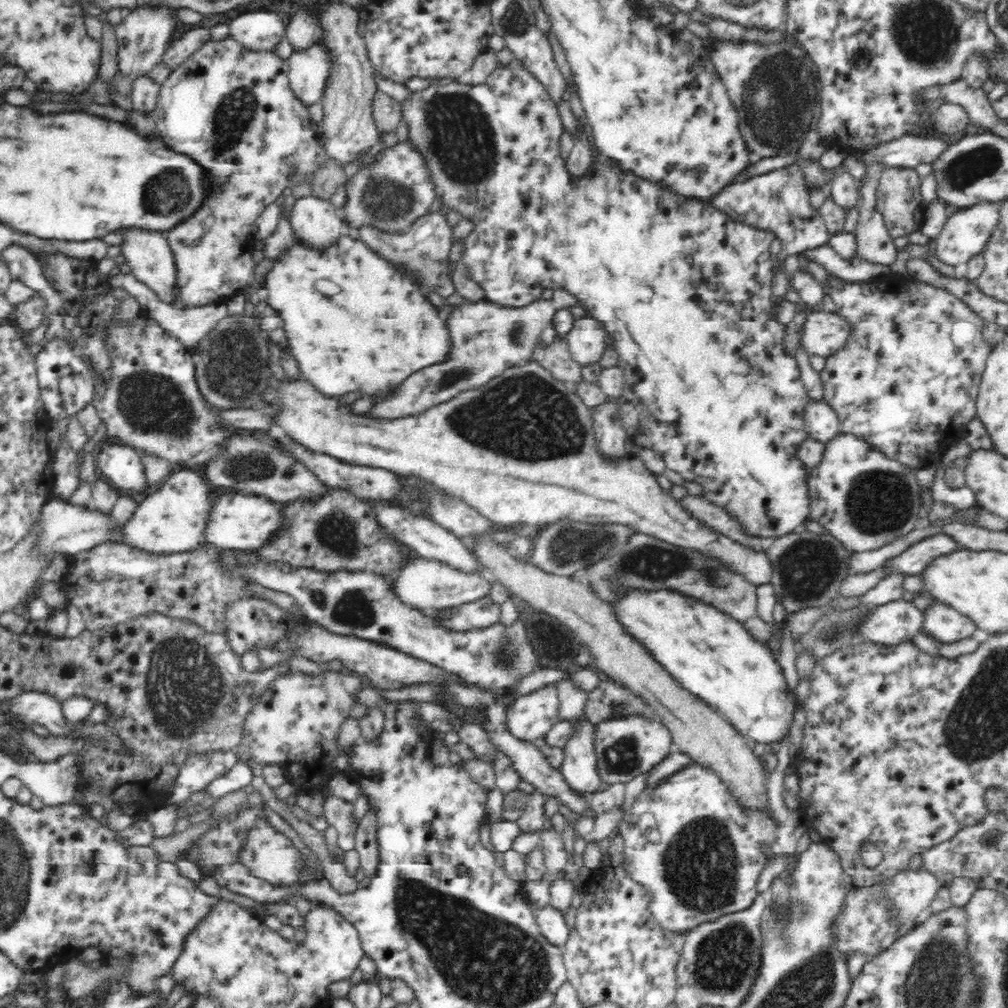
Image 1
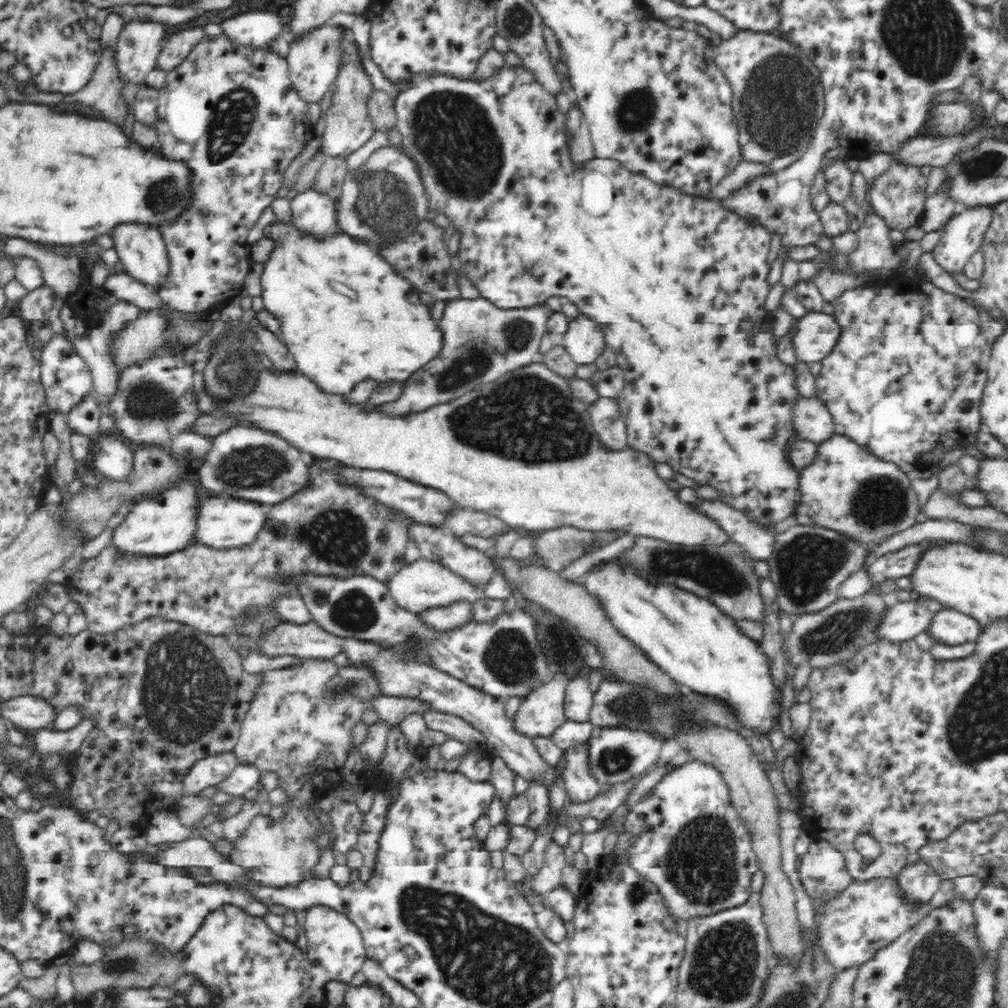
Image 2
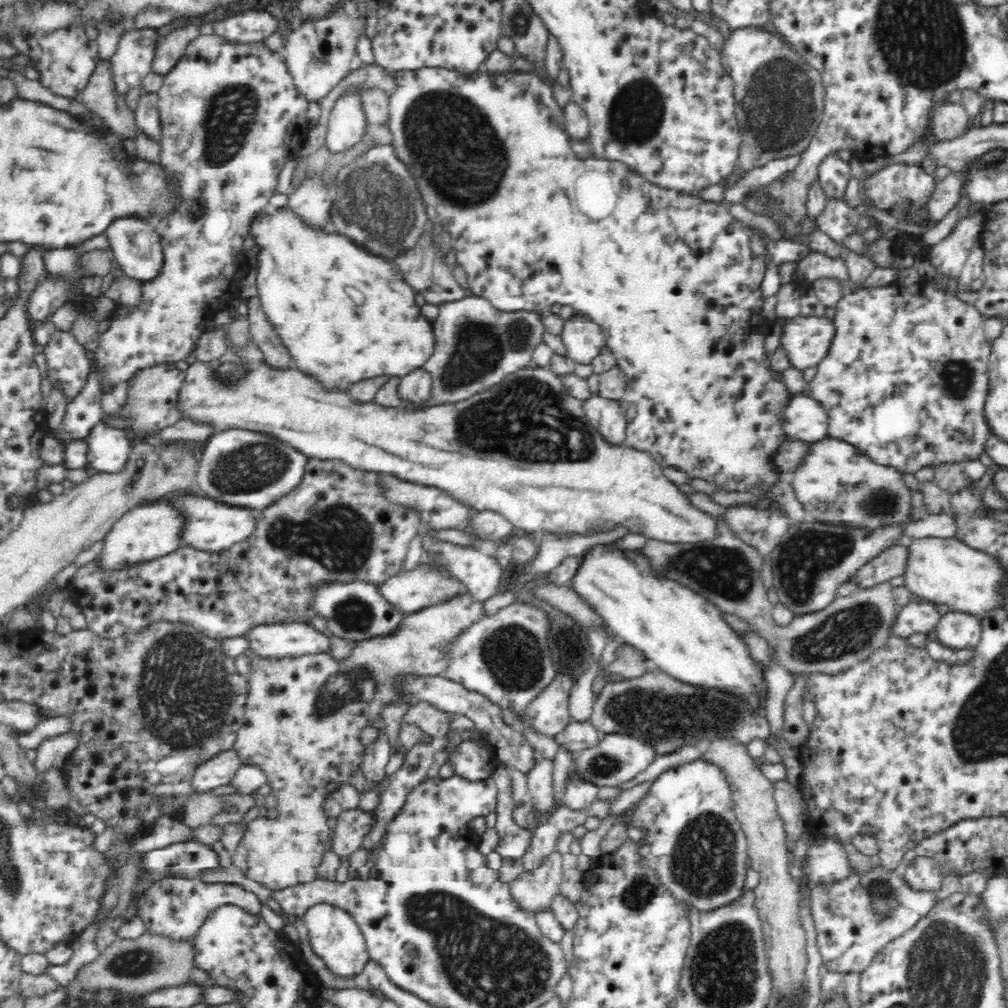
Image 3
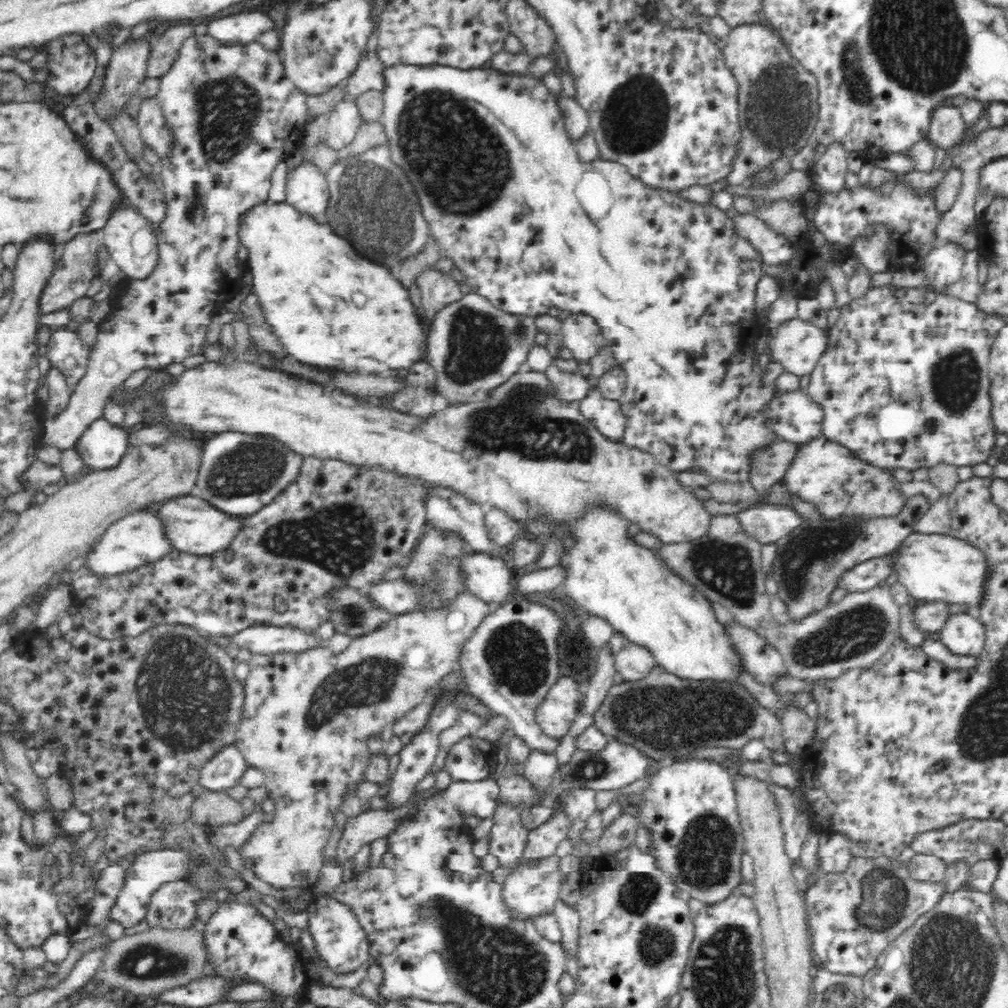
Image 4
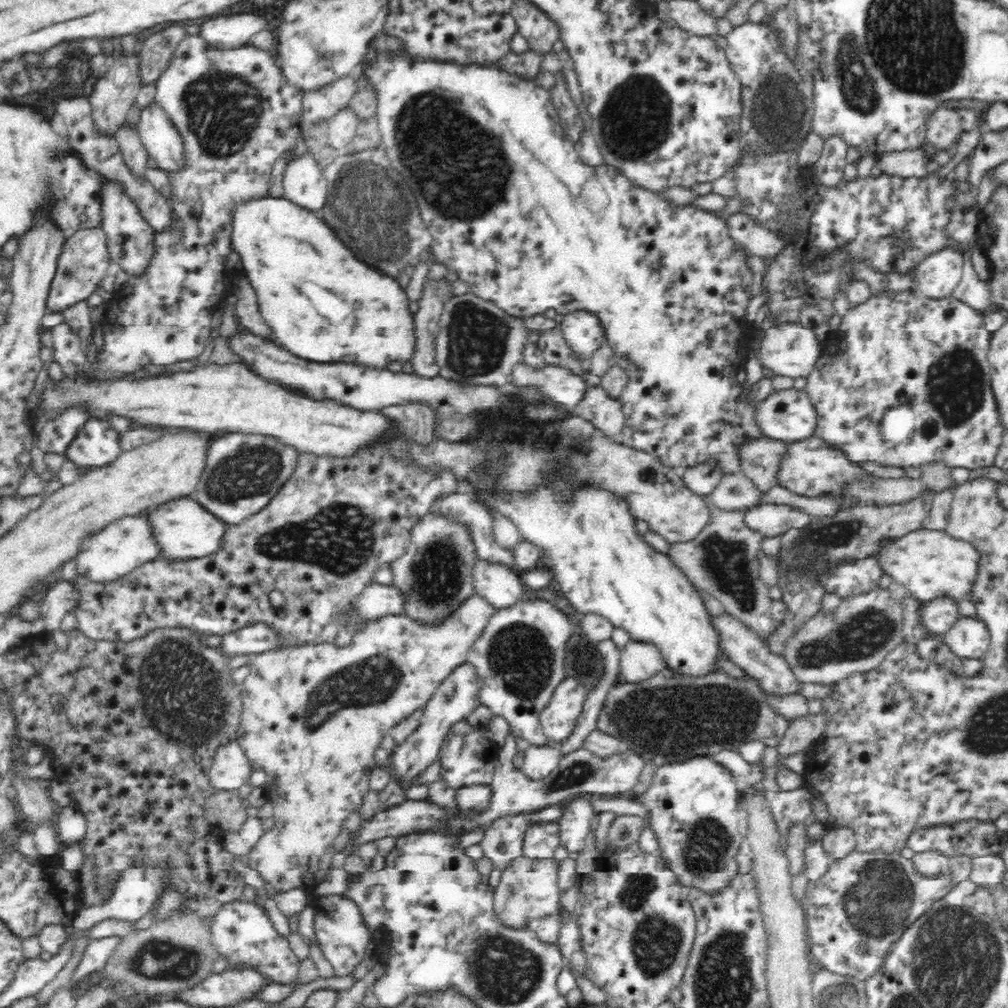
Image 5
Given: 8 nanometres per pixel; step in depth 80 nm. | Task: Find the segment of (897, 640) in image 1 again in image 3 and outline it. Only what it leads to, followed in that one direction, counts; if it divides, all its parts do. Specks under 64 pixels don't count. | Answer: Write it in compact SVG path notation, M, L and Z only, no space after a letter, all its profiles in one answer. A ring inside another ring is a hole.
M923 601L921 604L910 602L901 608L900 614L898 614L899 622L893 629L893 635L904 639L914 633L926 633L933 636L942 616L936 603L928 601Z

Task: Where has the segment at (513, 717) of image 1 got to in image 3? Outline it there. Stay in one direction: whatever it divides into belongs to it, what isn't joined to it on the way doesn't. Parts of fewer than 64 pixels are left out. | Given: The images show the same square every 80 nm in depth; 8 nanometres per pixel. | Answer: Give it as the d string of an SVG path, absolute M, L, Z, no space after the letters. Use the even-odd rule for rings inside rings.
M558 673L552 684L528 706L528 721L534 730L546 736L557 738L564 728L577 722L570 713L570 692L575 680Z

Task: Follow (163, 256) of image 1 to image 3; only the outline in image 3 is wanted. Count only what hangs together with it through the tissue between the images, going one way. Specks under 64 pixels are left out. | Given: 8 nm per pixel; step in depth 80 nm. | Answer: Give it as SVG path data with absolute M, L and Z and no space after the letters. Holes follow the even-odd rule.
M136 215L116 217L103 232L107 246L112 250L114 262L118 265L118 274L135 278L138 281L152 280L163 263L161 238L157 234L154 222Z

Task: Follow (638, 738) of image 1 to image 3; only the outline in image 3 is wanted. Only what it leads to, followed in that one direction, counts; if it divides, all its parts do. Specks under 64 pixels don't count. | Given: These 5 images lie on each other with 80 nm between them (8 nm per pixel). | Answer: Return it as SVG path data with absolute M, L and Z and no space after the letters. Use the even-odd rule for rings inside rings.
M606 734L600 740L598 746L578 751L573 755L573 761L568 770L567 782L587 782L598 788L622 786L624 782L630 782L638 774L642 774L655 757L653 748L631 736Z

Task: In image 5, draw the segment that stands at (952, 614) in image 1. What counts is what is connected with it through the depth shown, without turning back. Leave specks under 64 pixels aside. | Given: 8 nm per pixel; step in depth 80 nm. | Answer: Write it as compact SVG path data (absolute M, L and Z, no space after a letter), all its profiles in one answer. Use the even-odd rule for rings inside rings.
M967 612L940 639L961 659L982 659L990 650L991 635L988 628Z

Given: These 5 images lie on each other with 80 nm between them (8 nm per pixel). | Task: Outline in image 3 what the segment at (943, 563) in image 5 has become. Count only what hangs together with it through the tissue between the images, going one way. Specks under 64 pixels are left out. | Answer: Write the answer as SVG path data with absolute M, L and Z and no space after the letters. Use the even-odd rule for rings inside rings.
M912 537L905 542L908 548L908 562L904 566L904 586L914 594L936 604L947 604L950 608L971 615L983 615L991 609L1001 596L1001 590L1007 583L1007 576L996 559L978 549L971 548L964 541L954 537Z

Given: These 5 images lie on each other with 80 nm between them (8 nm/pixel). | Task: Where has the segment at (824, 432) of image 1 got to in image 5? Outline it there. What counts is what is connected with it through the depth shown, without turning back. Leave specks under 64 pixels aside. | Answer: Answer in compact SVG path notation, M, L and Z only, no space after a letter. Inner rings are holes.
M792 388L770 393L767 398L756 404L753 415L755 425L764 437L791 443L814 435L816 411L803 389Z

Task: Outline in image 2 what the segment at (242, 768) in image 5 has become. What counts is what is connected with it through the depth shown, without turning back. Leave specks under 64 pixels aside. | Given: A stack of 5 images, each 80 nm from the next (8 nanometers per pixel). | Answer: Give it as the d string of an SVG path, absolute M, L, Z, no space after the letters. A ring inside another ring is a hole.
M233 751L218 753L196 761L188 776L184 777L184 794L197 795L210 786L217 787L239 764Z

